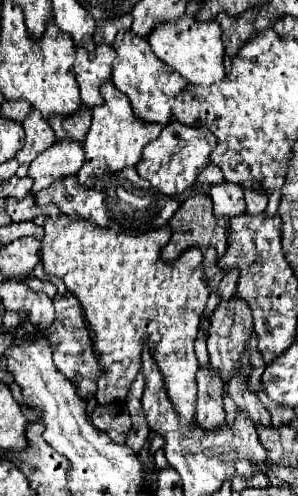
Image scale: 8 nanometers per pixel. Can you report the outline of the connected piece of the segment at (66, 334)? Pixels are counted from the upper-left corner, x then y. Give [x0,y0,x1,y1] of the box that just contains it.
[45,294,101,400]

